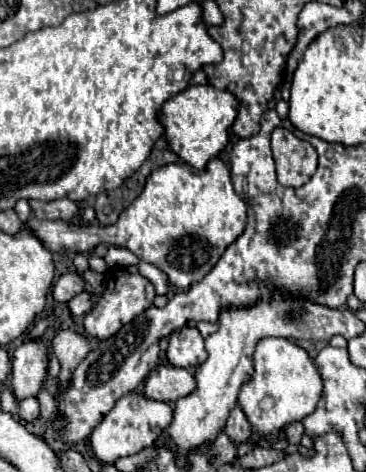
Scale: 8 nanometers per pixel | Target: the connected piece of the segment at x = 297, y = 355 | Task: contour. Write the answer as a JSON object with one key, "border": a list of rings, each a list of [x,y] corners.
{"border":[[[263,338],[255,348],[253,360],[255,374],[247,384],[243,384],[239,392],[239,406],[259,436],[273,438],[291,422],[303,420],[315,410],[323,382],[309,354],[287,338]]]}

